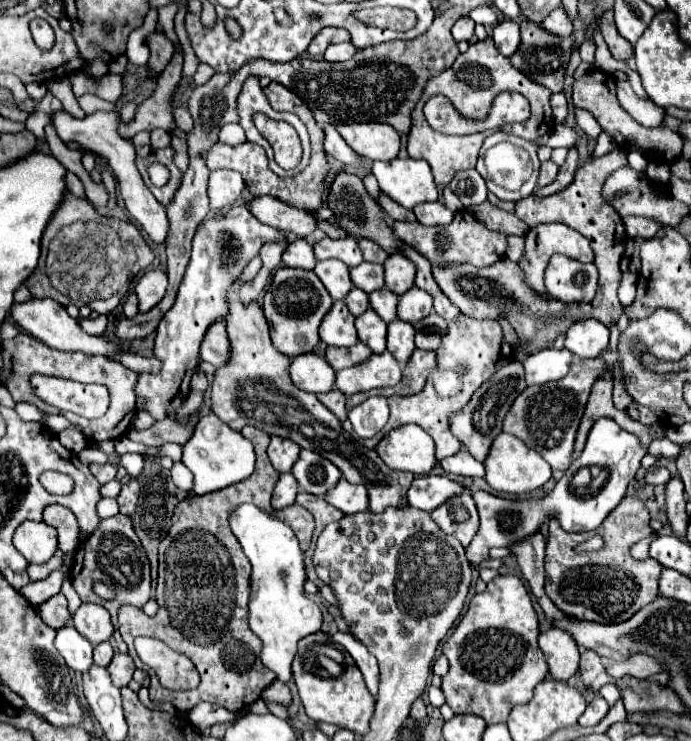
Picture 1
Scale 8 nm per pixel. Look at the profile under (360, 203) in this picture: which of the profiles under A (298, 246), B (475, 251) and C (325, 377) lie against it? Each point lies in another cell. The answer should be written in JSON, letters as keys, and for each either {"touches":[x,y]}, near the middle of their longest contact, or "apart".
{"A":"apart","B":{"touches":[396,236]},"C":"apart"}

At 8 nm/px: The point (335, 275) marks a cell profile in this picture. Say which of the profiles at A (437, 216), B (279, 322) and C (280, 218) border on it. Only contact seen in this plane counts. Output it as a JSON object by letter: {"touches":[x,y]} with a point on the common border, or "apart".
{"A":"apart","B":{"touches":[323,284]},"C":"apart"}

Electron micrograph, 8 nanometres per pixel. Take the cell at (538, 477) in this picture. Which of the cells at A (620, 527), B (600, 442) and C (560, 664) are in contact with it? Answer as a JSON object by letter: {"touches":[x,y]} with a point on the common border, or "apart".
{"A":"apart","B":{"touches":[504,494]},"C":"apart"}

